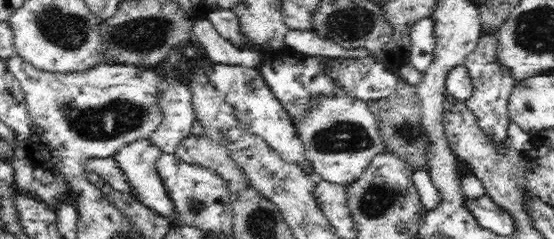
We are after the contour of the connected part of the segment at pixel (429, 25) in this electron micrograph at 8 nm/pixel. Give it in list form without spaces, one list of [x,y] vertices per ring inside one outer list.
[[[425,17],[412,25],[409,31],[411,47],[409,49],[408,62],[414,65],[418,71],[424,73],[434,59],[436,38],[434,35],[433,19]]]

